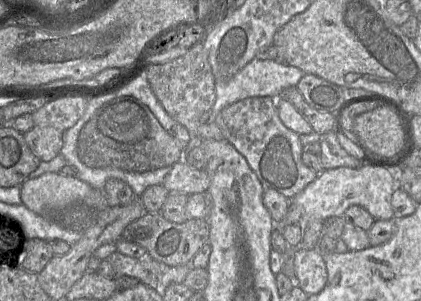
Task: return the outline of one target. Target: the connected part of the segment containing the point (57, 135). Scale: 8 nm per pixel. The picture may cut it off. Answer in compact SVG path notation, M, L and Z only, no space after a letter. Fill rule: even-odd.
M34 125L23 135L31 151L42 162L54 159L64 144L64 131L51 126Z

